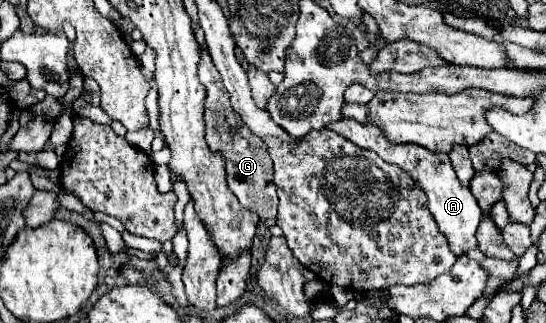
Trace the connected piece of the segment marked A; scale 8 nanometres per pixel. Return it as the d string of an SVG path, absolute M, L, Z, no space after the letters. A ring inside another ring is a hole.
M342 117L340 121L330 123L330 129L336 131L338 135L342 135L344 139L352 141L354 145L378 153L384 161L400 165L414 179L414 183L426 193L428 209L430 209L434 221L438 223L440 233L446 235L450 249L458 257L466 255L470 249L478 247L476 229L478 229L480 219L482 219L482 209L478 207L478 203L476 203L474 195L470 193L470 189L460 185L460 181L458 181L458 177L456 177L456 173L454 173L454 169L450 165L448 155L434 153L430 149L422 149L422 145L404 145L404 143L402 145L394 145L394 143L386 141L386 135L382 133L382 129L378 129L374 125L358 123L358 121L348 119L348 117Z

